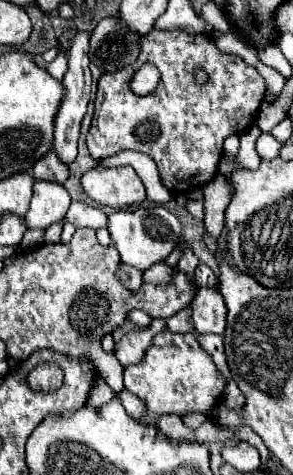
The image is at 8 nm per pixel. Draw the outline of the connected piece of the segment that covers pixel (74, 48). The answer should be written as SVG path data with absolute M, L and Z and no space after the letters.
M80 32L72 40L70 46L70 58L68 58L68 72L62 78L64 86L64 98L60 102L58 114L54 118L54 152L60 158L62 164L72 164L76 160L76 142L80 134L80 122L86 114L86 104L90 98L90 68L88 68L88 40L90 36Z

